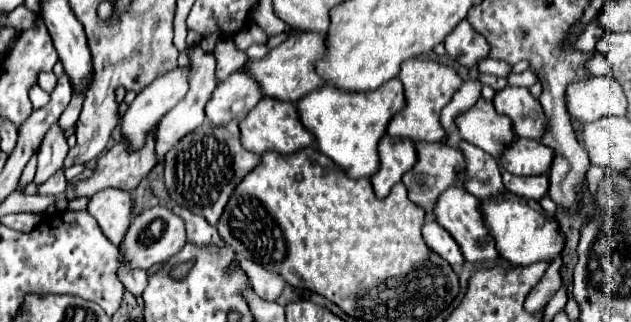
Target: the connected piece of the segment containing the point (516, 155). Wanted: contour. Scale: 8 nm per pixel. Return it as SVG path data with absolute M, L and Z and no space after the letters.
M514 139L500 155L500 165L512 175L542 175L550 171L552 149L532 139Z

